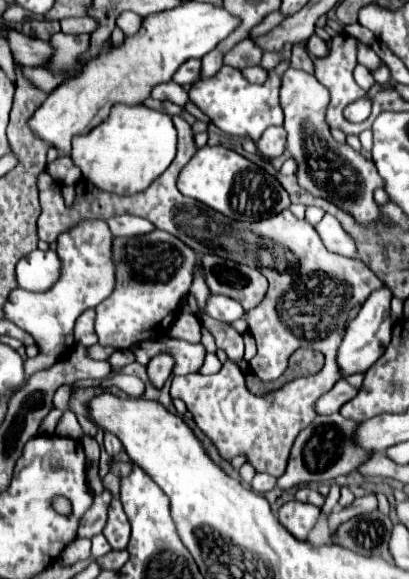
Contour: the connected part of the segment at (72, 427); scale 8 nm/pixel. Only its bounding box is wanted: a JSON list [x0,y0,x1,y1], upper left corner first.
[56,411,86,439]

